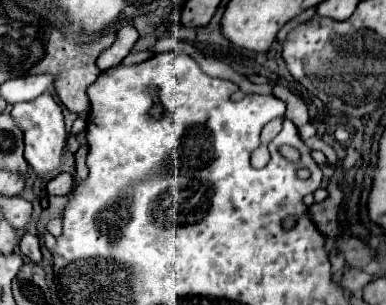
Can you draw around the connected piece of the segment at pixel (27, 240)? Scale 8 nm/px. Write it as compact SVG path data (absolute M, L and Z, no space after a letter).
M26 232L20 238L20 252L24 256L28 256L32 262L40 262L42 254L40 254L40 240L38 240L38 236L32 236L32 234Z

